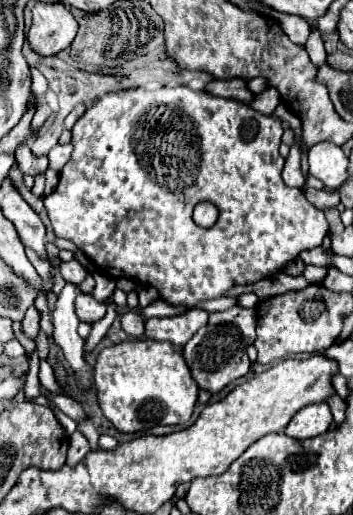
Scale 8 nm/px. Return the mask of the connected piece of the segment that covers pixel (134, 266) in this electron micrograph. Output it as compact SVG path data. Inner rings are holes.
M187 86L159 88L159 90L119 90L119 92L109 92L101 96L99 100L95 100L95 104L87 108L85 114L75 122L71 132L73 132L71 162L67 162L65 168L61 170L57 190L51 196L43 198L57 238L67 238L75 242L77 248L83 250L97 264L97 268L101 268L107 276L129 278L135 284L147 284L157 288L161 294L161 300L165 300L171 306L193 308L199 302L207 302L207 300L223 296L233 286L255 284L259 280L271 278L277 272L281 272L285 264L295 260L299 252L321 246L323 238L329 234L329 224L325 214L305 198L301 188L289 188L281 178L281 170L285 164L285 160L279 154L279 144L283 136L281 120L275 116L261 114L245 102L239 102L233 98L219 98L219 96L213 96L211 92L191 90ZM199 202L213 202L217 206L219 220L213 228L201 228L193 222L193 208Z

